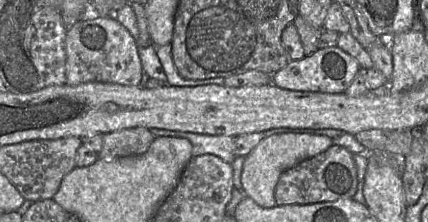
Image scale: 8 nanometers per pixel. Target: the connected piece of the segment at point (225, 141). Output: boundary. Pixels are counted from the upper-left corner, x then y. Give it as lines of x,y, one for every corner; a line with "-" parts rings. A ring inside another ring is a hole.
149,129
155,137
186,138
192,144
192,155
213,154
223,161
232,163
234,155
234,137
226,135
207,135
166,129

